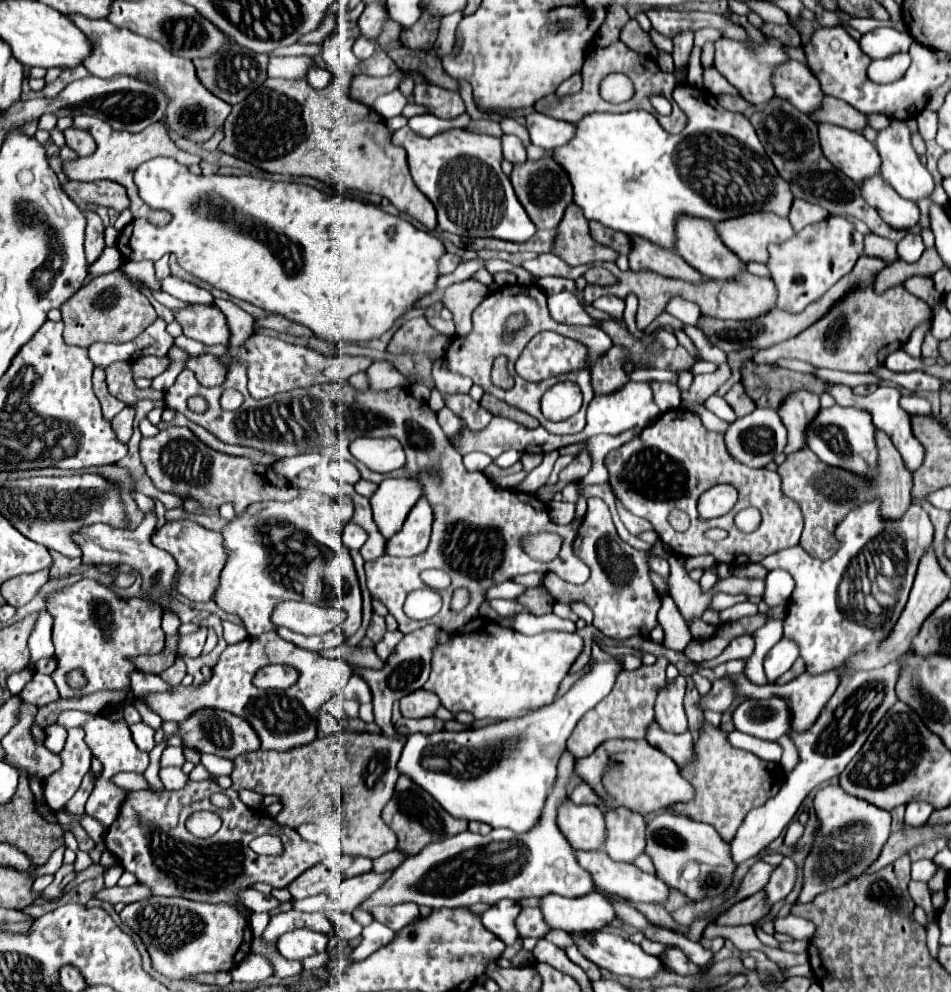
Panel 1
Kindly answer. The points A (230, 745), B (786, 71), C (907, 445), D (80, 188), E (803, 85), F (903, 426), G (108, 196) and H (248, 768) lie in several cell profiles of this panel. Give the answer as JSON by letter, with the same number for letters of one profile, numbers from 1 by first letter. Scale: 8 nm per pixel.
{"A":1,"B":2,"C":3,"D":4,"E":2,"F":3,"G":4,"H":5}

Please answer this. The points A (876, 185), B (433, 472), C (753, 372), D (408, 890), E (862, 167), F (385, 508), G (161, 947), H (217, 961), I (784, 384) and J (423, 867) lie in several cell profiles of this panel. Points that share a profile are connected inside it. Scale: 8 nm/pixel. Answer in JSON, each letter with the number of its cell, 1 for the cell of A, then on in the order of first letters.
{"A":1,"B":2,"C":3,"D":4,"E":5,"F":6,"G":7,"H":7,"I":3,"J":4}

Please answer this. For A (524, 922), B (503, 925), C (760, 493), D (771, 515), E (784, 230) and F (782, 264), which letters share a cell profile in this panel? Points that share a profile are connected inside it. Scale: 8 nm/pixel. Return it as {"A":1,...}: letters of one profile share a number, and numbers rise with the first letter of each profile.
{"A":1,"B":2,"C":3,"D":3,"E":4,"F":5}

